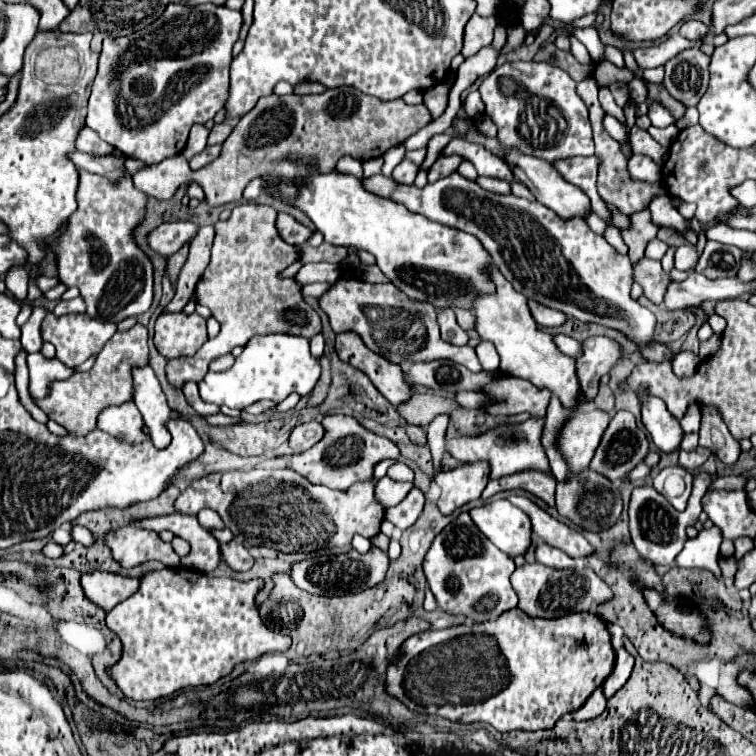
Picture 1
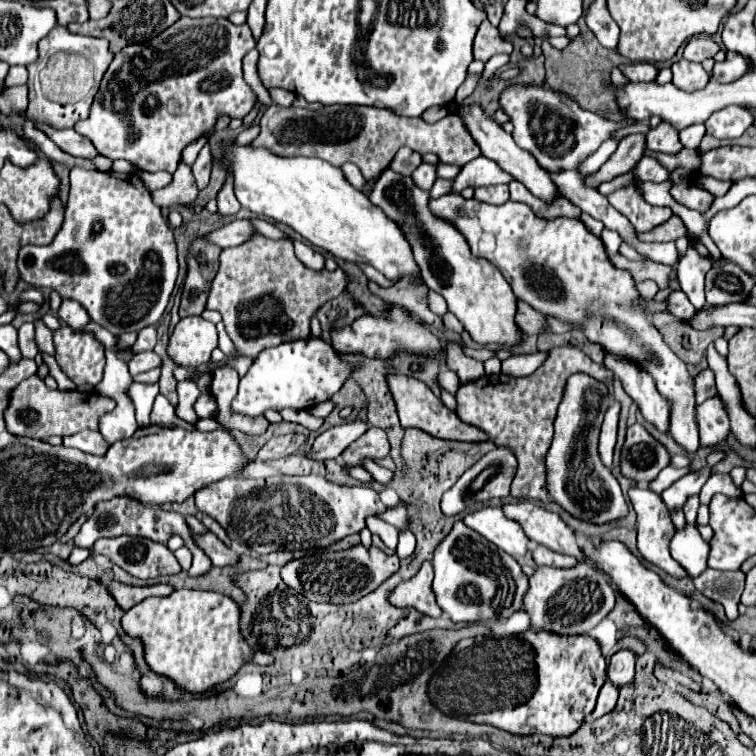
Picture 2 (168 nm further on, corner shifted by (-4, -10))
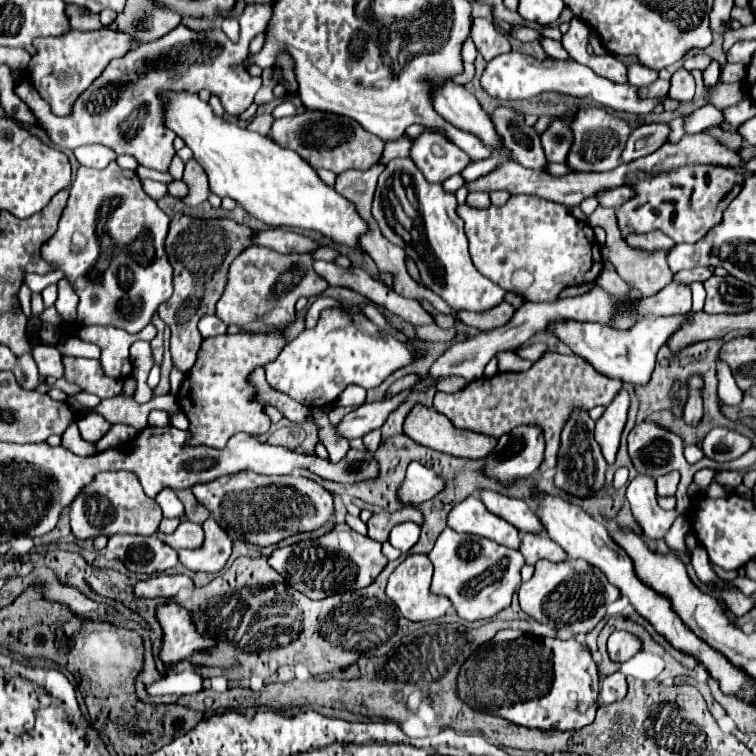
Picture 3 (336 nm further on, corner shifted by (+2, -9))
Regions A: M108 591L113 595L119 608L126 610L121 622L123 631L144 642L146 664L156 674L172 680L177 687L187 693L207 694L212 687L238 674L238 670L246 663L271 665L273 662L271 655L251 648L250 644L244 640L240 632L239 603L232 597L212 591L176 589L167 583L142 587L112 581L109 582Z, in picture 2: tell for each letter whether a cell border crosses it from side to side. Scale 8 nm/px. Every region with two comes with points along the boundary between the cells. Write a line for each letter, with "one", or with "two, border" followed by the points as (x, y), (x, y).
A: two, border (176, 589), (168, 595), (146, 597), (126, 610)

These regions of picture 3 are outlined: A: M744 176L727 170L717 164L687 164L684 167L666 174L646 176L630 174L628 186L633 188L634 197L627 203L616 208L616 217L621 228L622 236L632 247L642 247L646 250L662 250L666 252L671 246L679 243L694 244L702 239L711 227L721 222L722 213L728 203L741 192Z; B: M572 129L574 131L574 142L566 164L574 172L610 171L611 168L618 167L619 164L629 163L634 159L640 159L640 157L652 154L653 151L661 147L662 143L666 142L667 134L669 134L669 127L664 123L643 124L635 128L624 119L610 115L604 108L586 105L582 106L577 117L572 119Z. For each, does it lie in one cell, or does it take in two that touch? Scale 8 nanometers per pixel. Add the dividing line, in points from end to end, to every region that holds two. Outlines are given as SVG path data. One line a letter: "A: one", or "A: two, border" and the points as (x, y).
A: two, border (626, 237), (630, 231), (644, 232), (657, 228), (662, 230), (674, 243)
B: two, border (633, 127), (621, 148), (619, 155), (620, 163)

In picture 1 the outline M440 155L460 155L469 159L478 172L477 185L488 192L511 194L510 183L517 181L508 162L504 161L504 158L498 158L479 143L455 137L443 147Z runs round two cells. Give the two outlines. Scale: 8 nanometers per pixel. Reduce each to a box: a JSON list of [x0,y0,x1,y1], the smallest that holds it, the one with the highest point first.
[[440,137,517,183],[476,176,511,195]]

